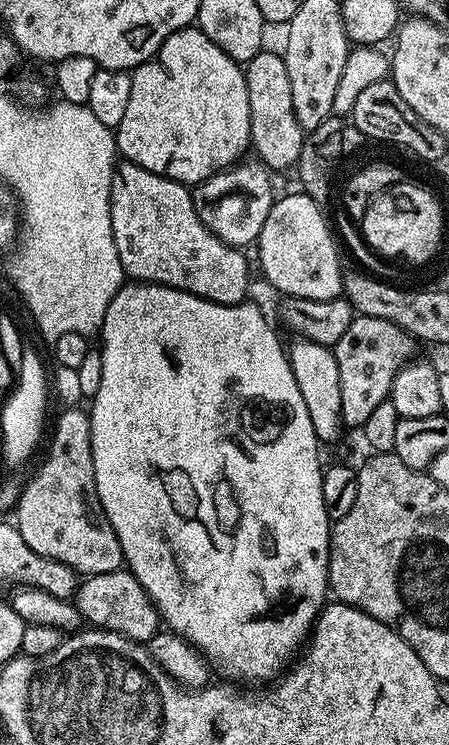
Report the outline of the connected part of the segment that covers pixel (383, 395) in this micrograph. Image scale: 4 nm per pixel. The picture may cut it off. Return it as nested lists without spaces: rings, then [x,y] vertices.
[[[353,315],[346,334],[334,345],[338,382],[342,386],[342,418],[350,429],[359,429],[370,418],[370,410],[392,394],[392,383],[405,364],[417,355],[417,341],[408,331],[386,318]]]

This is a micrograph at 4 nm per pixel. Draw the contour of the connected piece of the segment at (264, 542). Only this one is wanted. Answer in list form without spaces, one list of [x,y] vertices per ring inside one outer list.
[[[125,282],[110,302],[104,325],[98,333],[98,339],[104,343],[98,348],[102,358],[102,374],[97,393],[90,398],[92,408],[88,412],[88,421],[96,493],[110,526],[114,526],[114,534],[118,534],[127,571],[138,578],[142,590],[146,590],[154,602],[161,621],[201,653],[215,671],[217,668],[224,675],[221,677],[232,682],[245,680],[248,683],[245,685],[256,686],[261,682],[275,681],[297,659],[309,639],[320,609],[326,603],[330,592],[330,521],[326,514],[326,502],[322,502],[322,444],[314,434],[314,422],[310,422],[306,402],[302,402],[302,390],[298,390],[298,382],[294,382],[286,344],[268,325],[267,318],[248,303],[215,304],[165,284]]]

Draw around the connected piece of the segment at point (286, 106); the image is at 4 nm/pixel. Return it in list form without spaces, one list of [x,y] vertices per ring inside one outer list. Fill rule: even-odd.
[[[261,50],[244,68],[246,90],[250,98],[250,134],[252,135],[251,151],[256,151],[255,159],[273,173],[284,172],[287,168],[295,169],[302,154],[306,133],[294,114],[294,101],[290,94],[290,74],[286,74],[286,62],[279,51]]]

